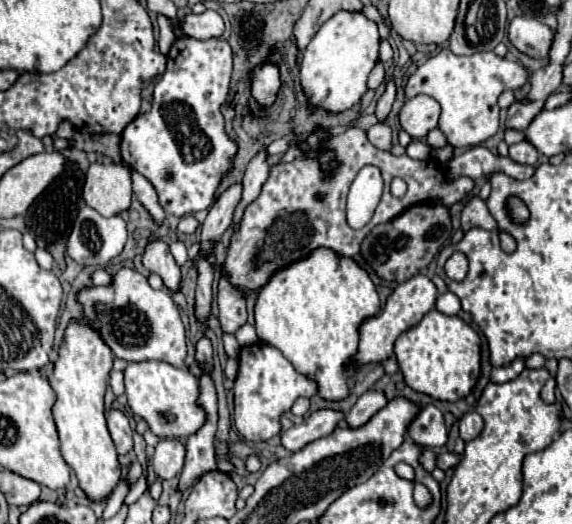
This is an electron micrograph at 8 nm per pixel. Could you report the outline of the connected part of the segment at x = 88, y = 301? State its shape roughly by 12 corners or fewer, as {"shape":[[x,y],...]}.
{"shape":[[122,268],[82,290],[84,320],[116,358],[184,368],[168,290]]}

